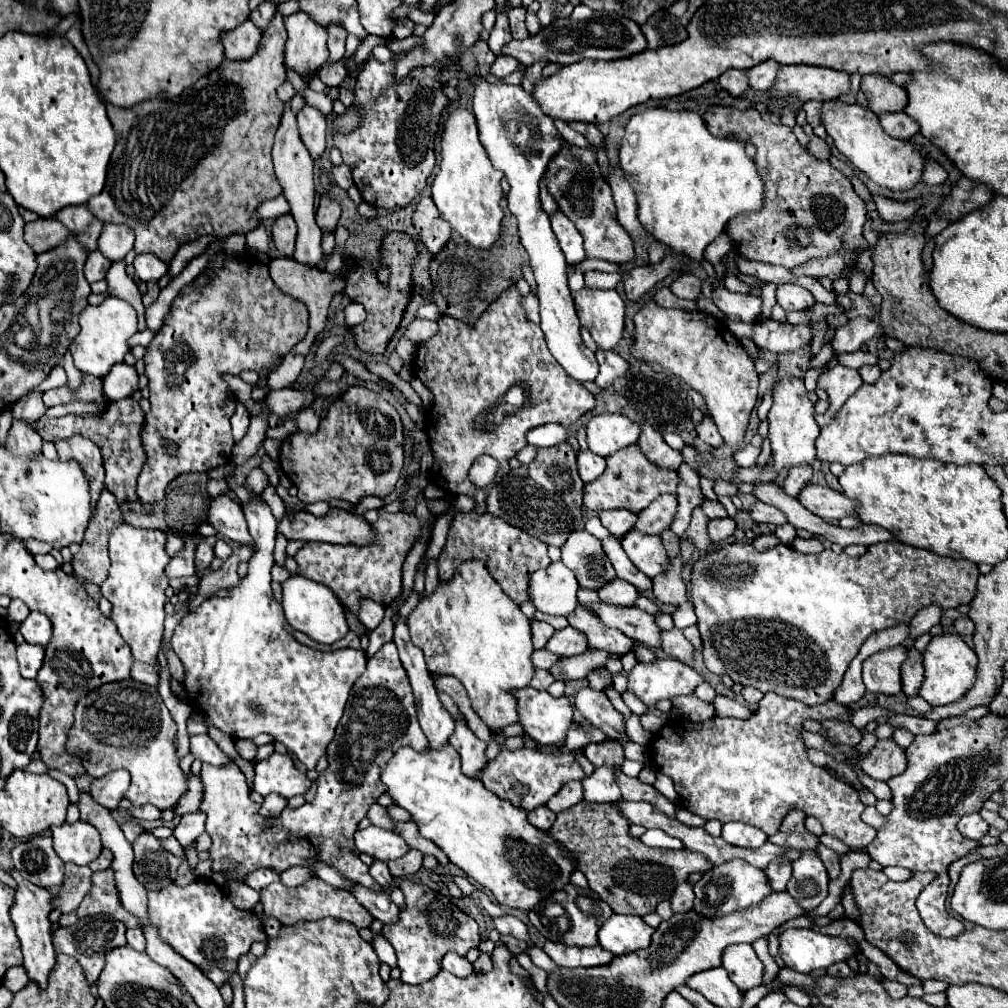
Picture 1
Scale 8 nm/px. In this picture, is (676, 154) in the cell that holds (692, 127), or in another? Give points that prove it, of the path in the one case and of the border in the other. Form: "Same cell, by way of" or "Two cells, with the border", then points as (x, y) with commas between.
Same cell, by way of (688, 144)

